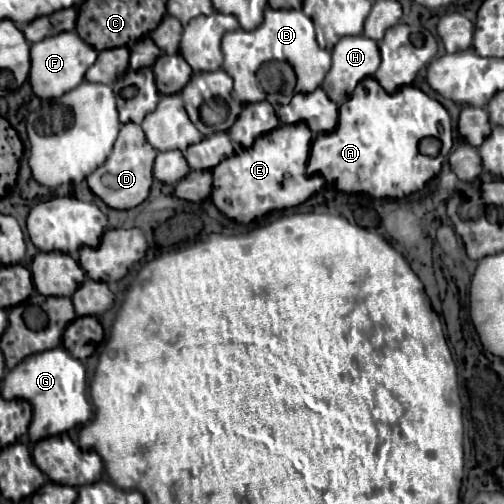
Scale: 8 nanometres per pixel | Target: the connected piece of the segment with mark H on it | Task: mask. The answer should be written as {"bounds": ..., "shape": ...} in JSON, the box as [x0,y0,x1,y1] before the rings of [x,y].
{"bounds":[322,35,380,105],"shape":[[[364,35],[344,37],[332,49],[332,67],[322,83],[322,89],[336,105],[342,105],[352,95],[358,81],[372,77],[378,65],[380,51],[376,41]]]}

